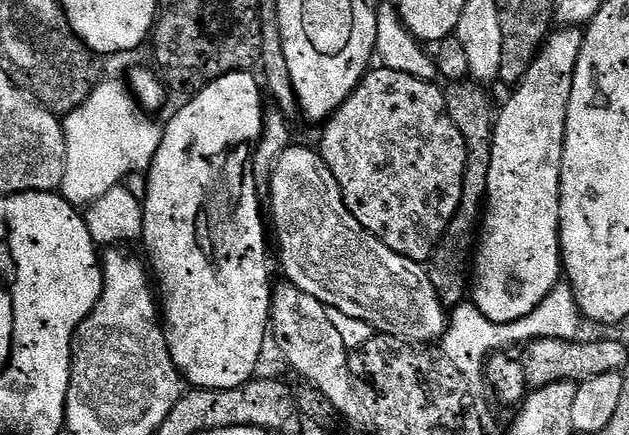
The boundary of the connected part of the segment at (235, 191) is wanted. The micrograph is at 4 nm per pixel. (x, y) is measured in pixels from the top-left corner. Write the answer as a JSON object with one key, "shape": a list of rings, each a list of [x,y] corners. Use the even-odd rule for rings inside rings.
{"shape":[[[248,70],[245,72],[230,72],[229,74],[225,74],[221,78],[217,78],[212,82],[209,86],[205,86],[200,90],[200,92],[194,93],[190,97],[191,100],[188,102],[184,108],[179,108],[175,112],[175,117],[172,118],[168,124],[165,124],[163,128],[163,137],[161,138],[161,142],[159,143],[159,149],[157,150],[157,154],[153,158],[153,162],[151,163],[151,167],[147,169],[145,173],[145,179],[147,179],[147,197],[144,195],[142,197],[142,205],[143,205],[143,214],[144,214],[144,228],[143,228],[143,236],[141,239],[142,246],[147,247],[147,256],[146,259],[149,261],[150,271],[153,273],[154,279],[157,281],[157,292],[161,297],[161,323],[163,326],[163,333],[165,334],[165,338],[167,339],[167,345],[169,346],[169,354],[173,358],[173,362],[175,363],[175,369],[179,372],[179,375],[183,377],[184,381],[192,389],[204,388],[205,390],[233,390],[234,388],[240,388],[242,384],[247,383],[248,380],[252,379],[256,375],[255,367],[259,364],[259,359],[263,356],[263,343],[268,343],[269,340],[269,321],[271,319],[271,293],[273,291],[273,279],[271,280],[271,272],[267,269],[267,234],[269,238],[269,232],[263,229],[263,220],[265,224],[265,212],[259,209],[259,192],[261,192],[260,185],[256,184],[255,176],[256,172],[252,168],[252,156],[255,153],[255,148],[259,144],[259,140],[262,138],[263,134],[263,119],[265,115],[265,107],[263,108],[263,98],[265,100],[264,93],[261,91],[260,81],[257,79],[255,81],[256,73],[254,71]]]}

